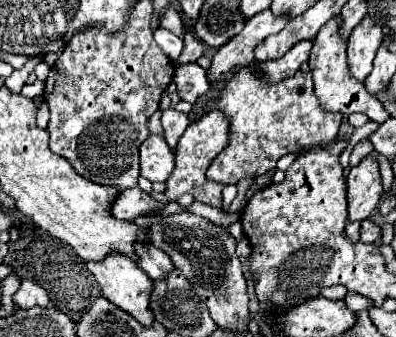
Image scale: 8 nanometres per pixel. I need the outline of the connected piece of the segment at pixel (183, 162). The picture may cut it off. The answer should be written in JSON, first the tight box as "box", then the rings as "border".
{"box":[164,111,228,207],"border":[[[210,111],[202,119],[190,123],[188,129],[184,131],[184,135],[178,139],[178,145],[176,145],[176,167],[174,167],[174,173],[170,175],[170,179],[166,181],[166,191],[164,191],[166,199],[178,201],[184,193],[190,193],[196,201],[208,203],[212,207],[220,207],[224,183],[210,181],[206,177],[206,169],[210,167],[212,159],[226,145],[228,145],[228,121],[220,111]]]}

